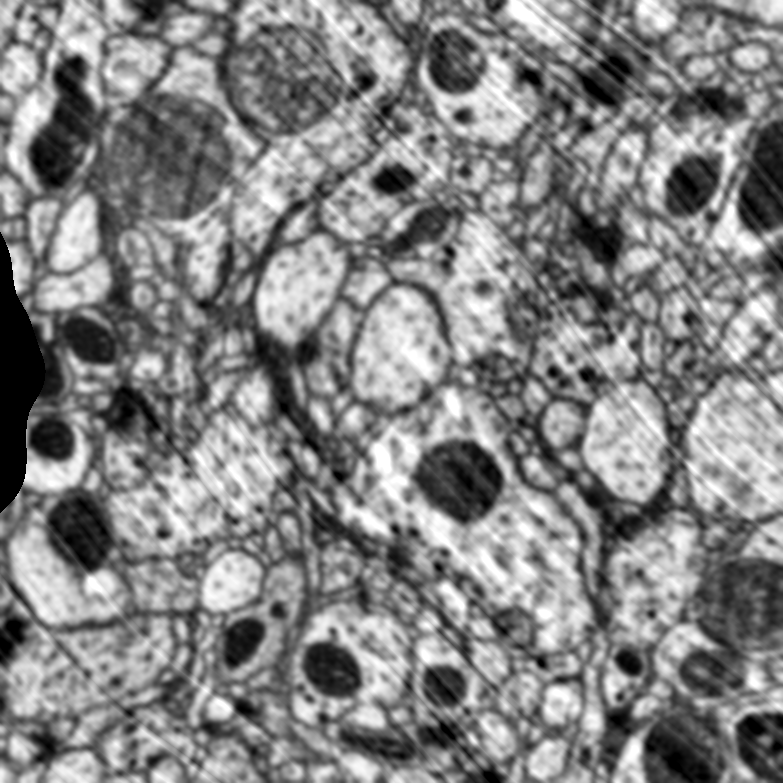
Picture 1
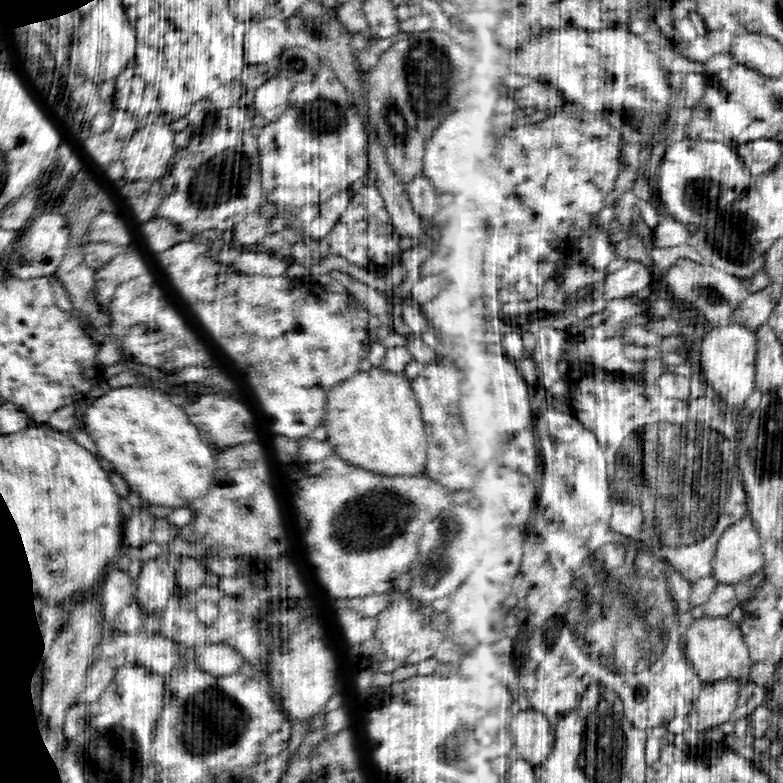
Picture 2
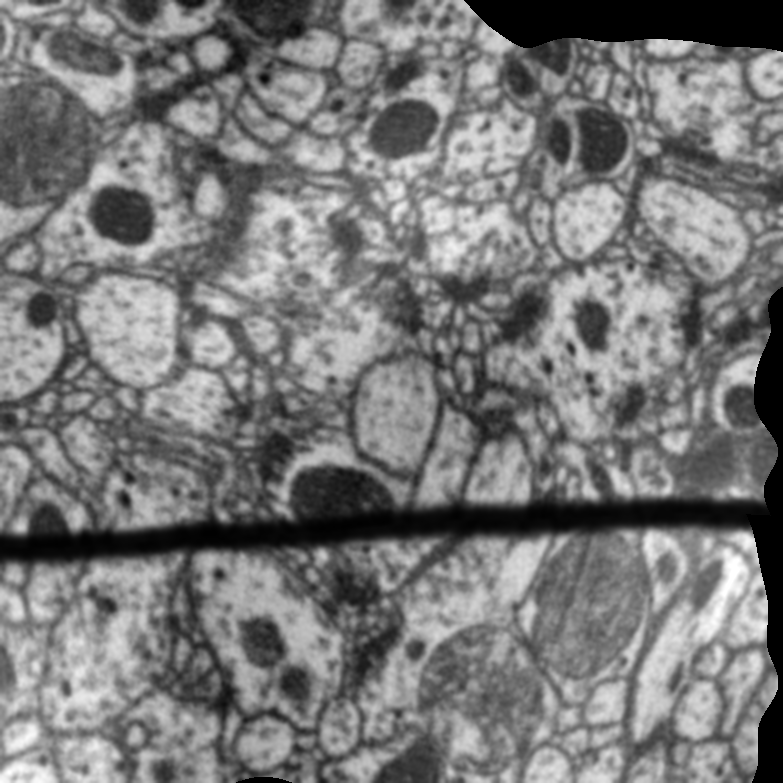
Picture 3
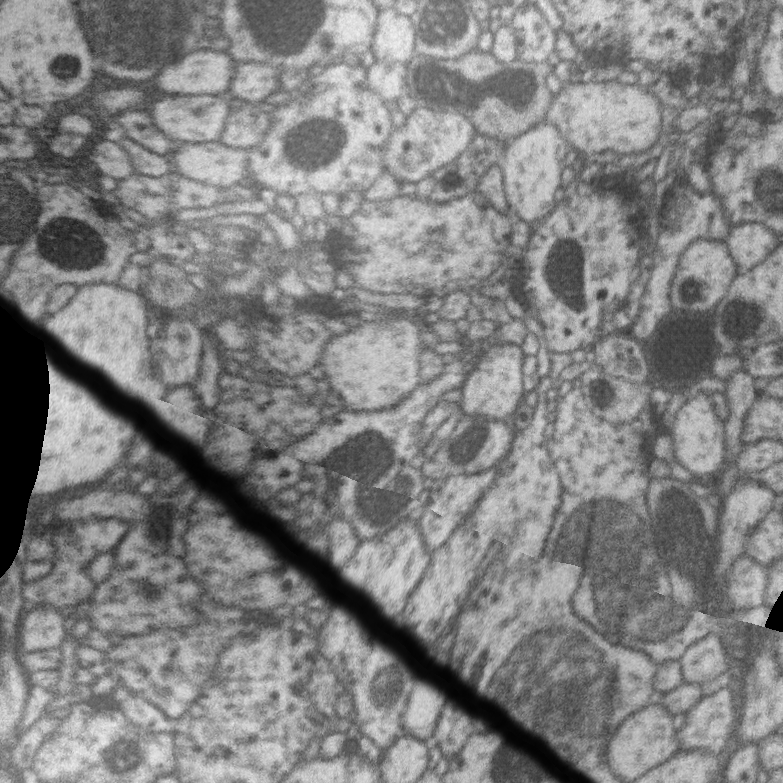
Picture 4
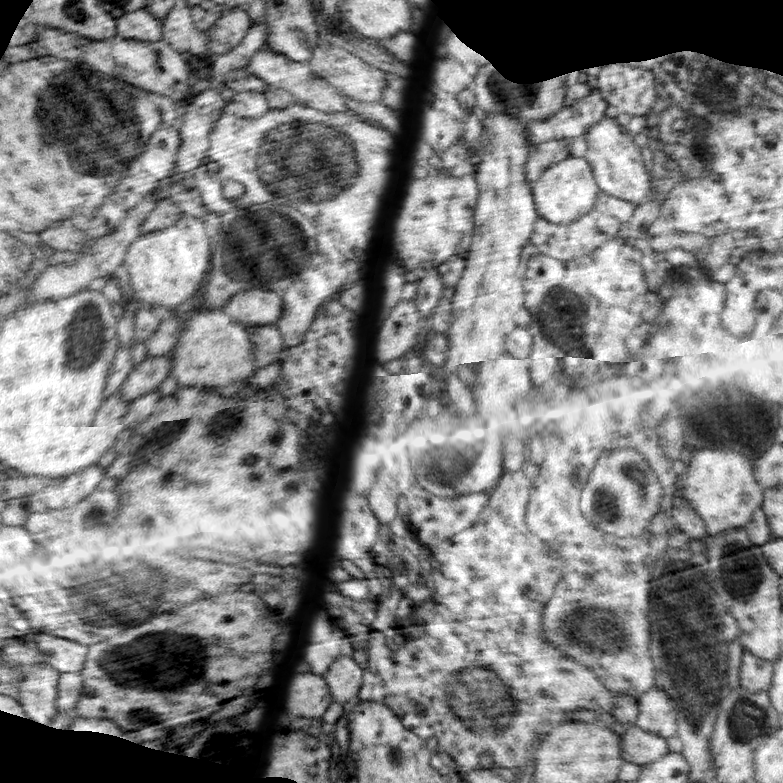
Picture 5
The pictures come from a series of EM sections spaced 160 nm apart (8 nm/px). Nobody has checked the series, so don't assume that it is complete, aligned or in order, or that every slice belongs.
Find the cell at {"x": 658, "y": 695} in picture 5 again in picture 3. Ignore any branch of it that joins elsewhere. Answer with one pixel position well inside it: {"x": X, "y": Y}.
{"x": 605, "y": 703}

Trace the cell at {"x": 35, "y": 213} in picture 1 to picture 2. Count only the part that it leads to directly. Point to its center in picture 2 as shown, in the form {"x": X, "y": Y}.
{"x": 772, "y": 371}

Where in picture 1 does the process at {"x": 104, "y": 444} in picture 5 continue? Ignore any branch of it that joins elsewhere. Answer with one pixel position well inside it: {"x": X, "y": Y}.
{"x": 744, "y": 465}

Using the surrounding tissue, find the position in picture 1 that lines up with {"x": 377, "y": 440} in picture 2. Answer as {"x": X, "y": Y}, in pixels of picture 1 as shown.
{"x": 402, "y": 358}

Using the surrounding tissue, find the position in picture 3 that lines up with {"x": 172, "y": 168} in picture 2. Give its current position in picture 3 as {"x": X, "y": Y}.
{"x": 366, "y": 98}

